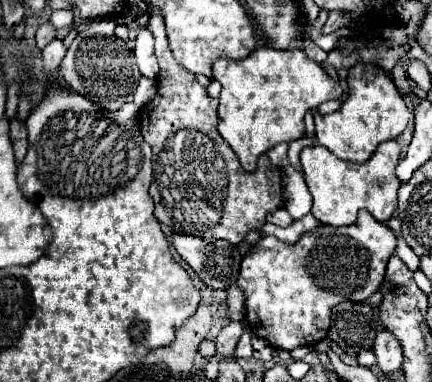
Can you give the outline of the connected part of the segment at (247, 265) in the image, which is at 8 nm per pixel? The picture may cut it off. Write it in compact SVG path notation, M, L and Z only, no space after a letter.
M368 211L358 213L358 221L348 227L320 225L302 235L296 243L284 243L276 237L262 237L260 243L242 259L238 287L246 293L246 319L250 329L266 339L274 349L292 351L300 345L316 345L322 341L330 327L330 309L342 301L366 301L374 295L382 281L386 263L396 249L396 235L388 225L372 219Z

